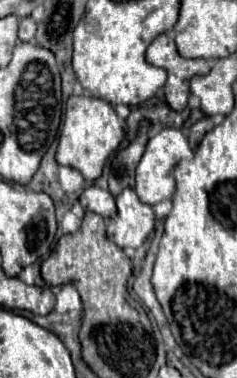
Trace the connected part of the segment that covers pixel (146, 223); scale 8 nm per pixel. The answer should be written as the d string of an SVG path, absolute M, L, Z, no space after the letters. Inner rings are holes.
M126 187L116 197L116 207L118 213L108 221L108 239L122 249L140 247L154 229L156 217L152 207L142 203L132 187Z

